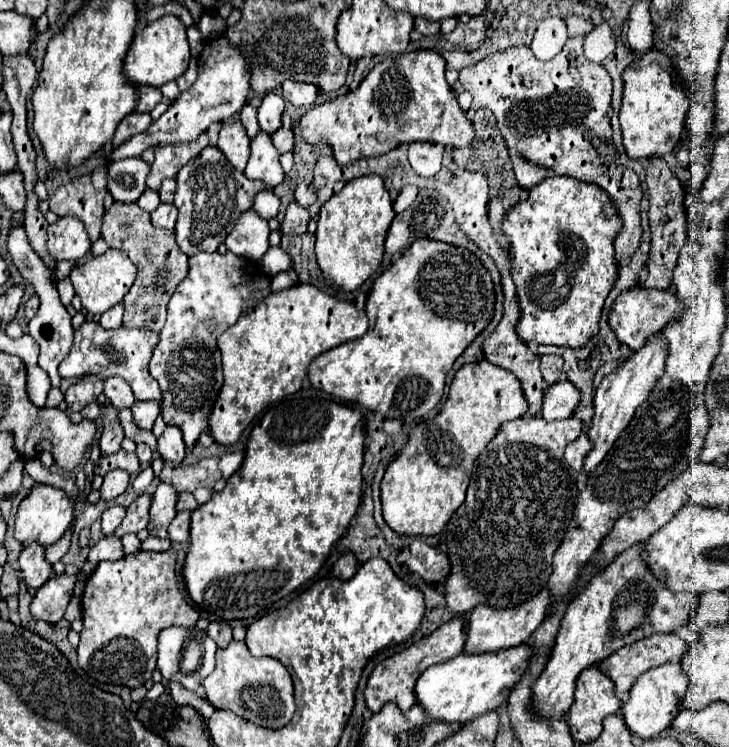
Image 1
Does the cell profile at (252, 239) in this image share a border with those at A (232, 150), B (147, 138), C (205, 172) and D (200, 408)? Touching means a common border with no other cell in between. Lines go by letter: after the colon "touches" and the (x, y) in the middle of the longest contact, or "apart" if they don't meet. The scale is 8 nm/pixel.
A: apart
B: apart
C: touches (234, 223)
D: touches (242, 256)

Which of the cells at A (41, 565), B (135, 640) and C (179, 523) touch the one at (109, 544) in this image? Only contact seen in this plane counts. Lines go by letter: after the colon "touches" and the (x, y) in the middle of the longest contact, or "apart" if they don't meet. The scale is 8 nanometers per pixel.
A: apart
B: touches (110, 560)
C: apart

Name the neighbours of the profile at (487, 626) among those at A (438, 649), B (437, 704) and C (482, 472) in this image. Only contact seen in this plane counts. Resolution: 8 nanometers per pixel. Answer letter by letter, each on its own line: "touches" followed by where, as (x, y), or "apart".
A: touches (465, 634)
B: touches (492, 651)
C: touches (506, 607)

